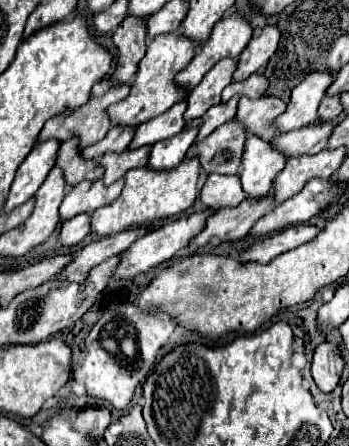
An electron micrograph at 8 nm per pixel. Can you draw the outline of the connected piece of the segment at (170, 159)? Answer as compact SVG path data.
M189 128L189 130L183 130L181 134L169 138L169 140L161 140L159 144L155 144L151 148L151 154L149 154L149 162L147 162L147 168L151 170L173 170L177 168L183 158L185 158L185 152L189 150L189 146L195 142L195 128Z

